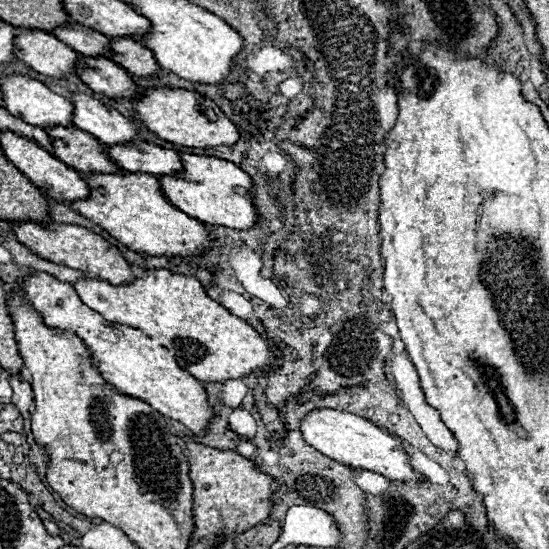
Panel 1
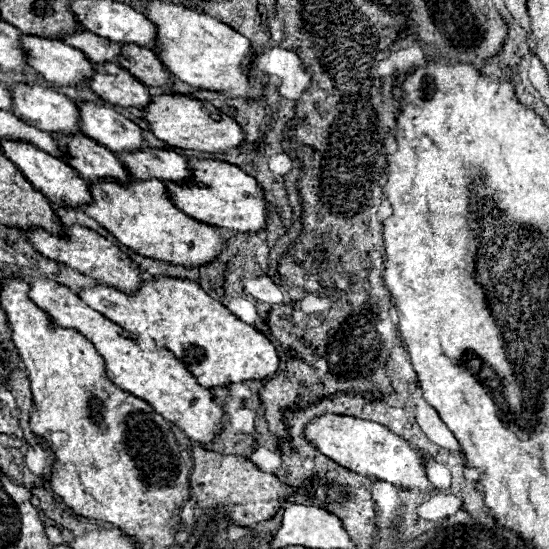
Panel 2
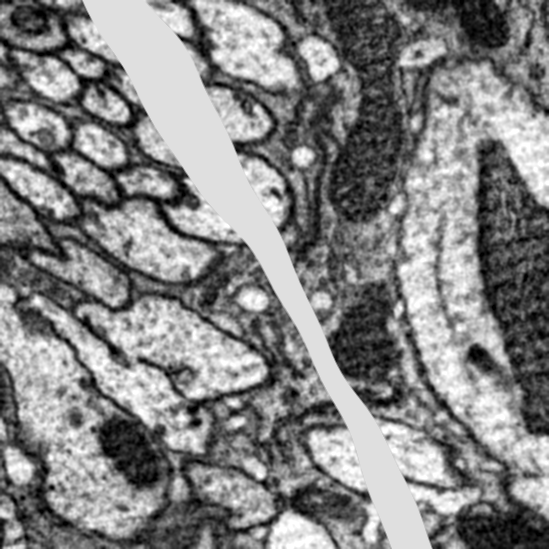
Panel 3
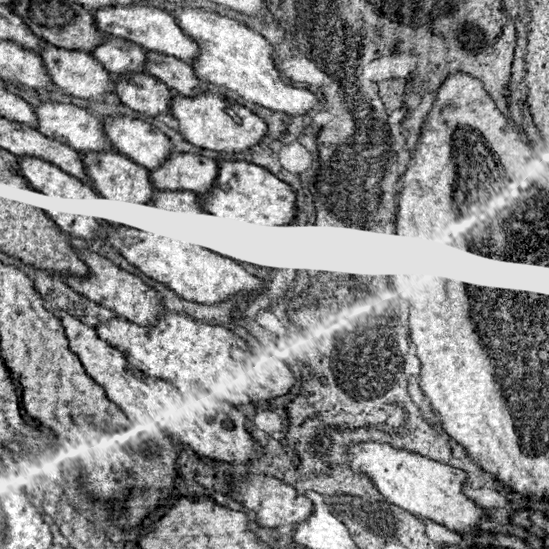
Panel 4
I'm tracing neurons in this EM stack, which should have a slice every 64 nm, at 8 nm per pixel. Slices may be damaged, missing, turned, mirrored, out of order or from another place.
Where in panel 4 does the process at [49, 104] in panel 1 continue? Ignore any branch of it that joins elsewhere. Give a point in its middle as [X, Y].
[72, 125]

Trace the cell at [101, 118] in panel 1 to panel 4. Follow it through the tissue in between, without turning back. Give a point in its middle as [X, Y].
[141, 143]

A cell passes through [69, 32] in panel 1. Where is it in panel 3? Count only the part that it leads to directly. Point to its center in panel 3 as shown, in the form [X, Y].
[92, 69]

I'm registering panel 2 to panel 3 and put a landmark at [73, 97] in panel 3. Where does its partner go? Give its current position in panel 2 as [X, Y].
[91, 87]

